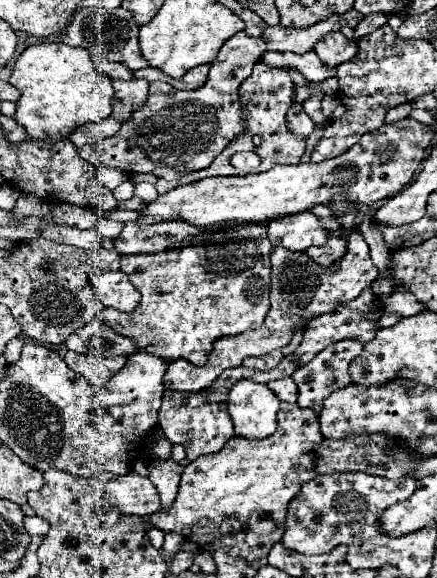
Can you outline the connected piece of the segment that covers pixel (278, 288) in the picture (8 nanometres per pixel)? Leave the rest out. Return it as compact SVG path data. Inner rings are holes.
M352 231L348 237L348 253L342 261L338 261L340 269L332 271L330 267L316 267L316 263L310 263L306 253L294 253L286 251L284 247L274 249L272 255L272 291L270 291L270 313L264 319L264 325L258 331L246 331L242 335L226 337L214 341L214 349L210 353L210 359L202 367L194 367L186 363L184 359L170 361L164 373L164 387L170 391L188 391L198 393L208 389L214 379L222 375L224 369L240 367L246 357L262 357L274 349L282 349L290 343L292 335L296 333L298 325L302 321L310 321L326 311L332 311L338 307L338 303L348 303L350 299L356 299L360 291L372 283L378 277L378 269L374 267L370 259L370 249L362 237L360 231Z

